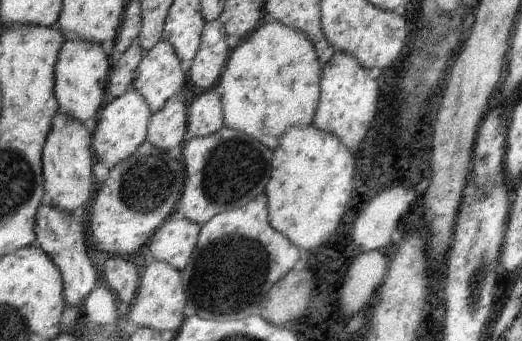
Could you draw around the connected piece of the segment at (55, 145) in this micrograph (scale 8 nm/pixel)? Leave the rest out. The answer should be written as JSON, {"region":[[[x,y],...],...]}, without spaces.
{"region":[[[59,110],[53,118],[53,129],[47,138],[43,153],[43,173],[48,202],[61,211],[70,211],[76,215],[87,210],[86,204],[92,199],[92,186],[95,186],[92,168],[92,131],[81,120],[65,116]]]}

